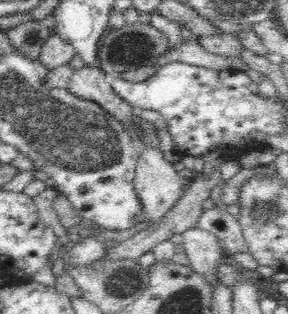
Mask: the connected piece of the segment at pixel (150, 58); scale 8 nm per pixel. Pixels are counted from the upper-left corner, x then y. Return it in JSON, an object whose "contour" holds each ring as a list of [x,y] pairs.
{"contour":[[[123,24],[118,30],[109,30],[98,43],[97,50],[97,66],[105,72],[125,73],[125,71],[133,71],[139,67],[153,66],[155,61],[169,51],[170,45],[167,38],[157,31],[151,24]]]}

